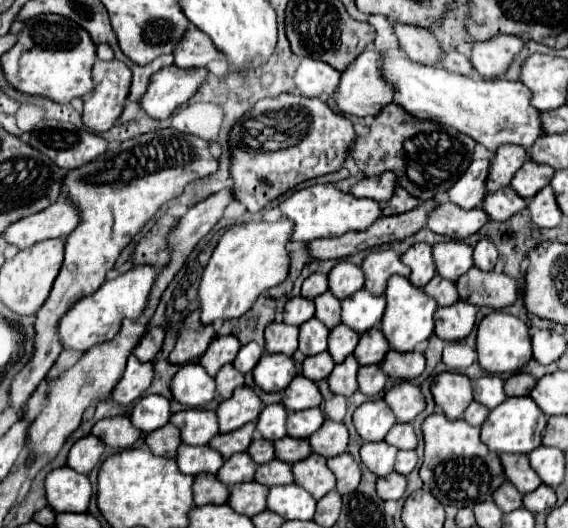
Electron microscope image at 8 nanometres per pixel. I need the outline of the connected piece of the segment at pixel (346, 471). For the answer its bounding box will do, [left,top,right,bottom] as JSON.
[328,453,360,495]

